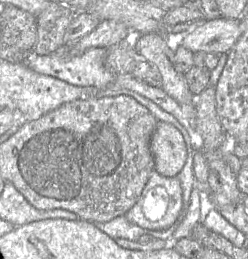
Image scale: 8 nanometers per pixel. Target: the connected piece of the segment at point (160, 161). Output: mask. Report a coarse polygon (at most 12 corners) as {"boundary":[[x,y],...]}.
{"boundary":[[159,121],[150,140],[158,174],[175,177],[186,164],[181,133]]}

